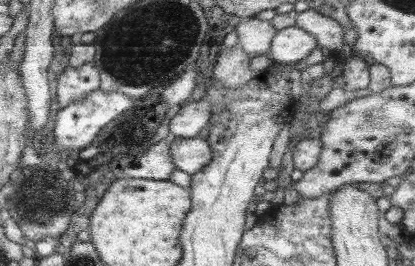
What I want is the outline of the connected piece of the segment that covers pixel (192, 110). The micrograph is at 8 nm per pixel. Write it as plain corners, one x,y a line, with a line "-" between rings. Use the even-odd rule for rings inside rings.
208,98
183,105
171,119
170,135
181,138
197,138
210,124
212,104

